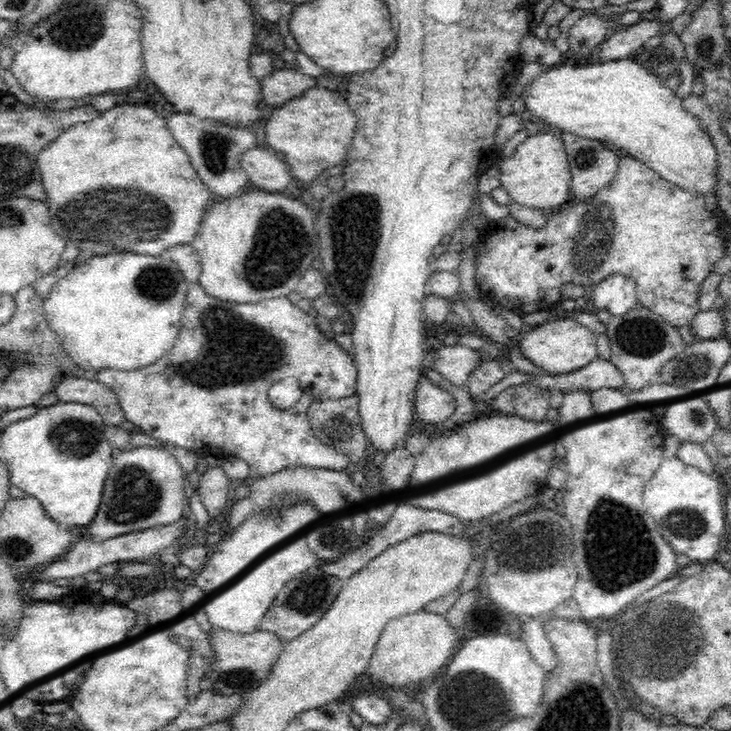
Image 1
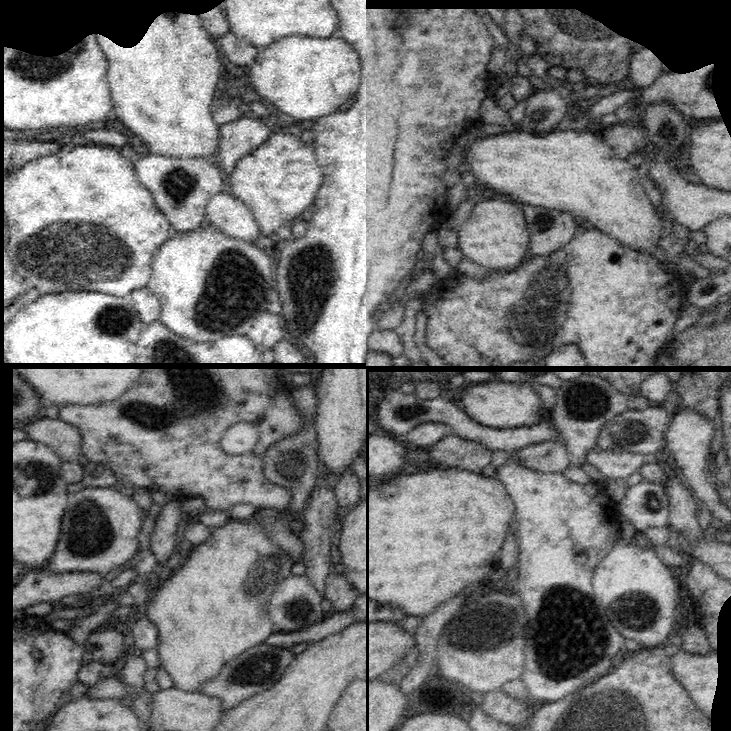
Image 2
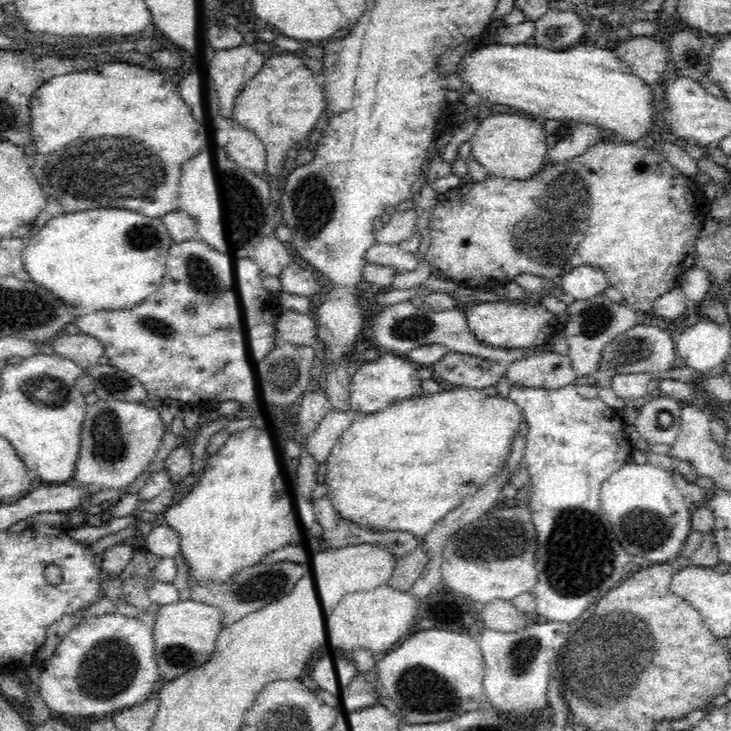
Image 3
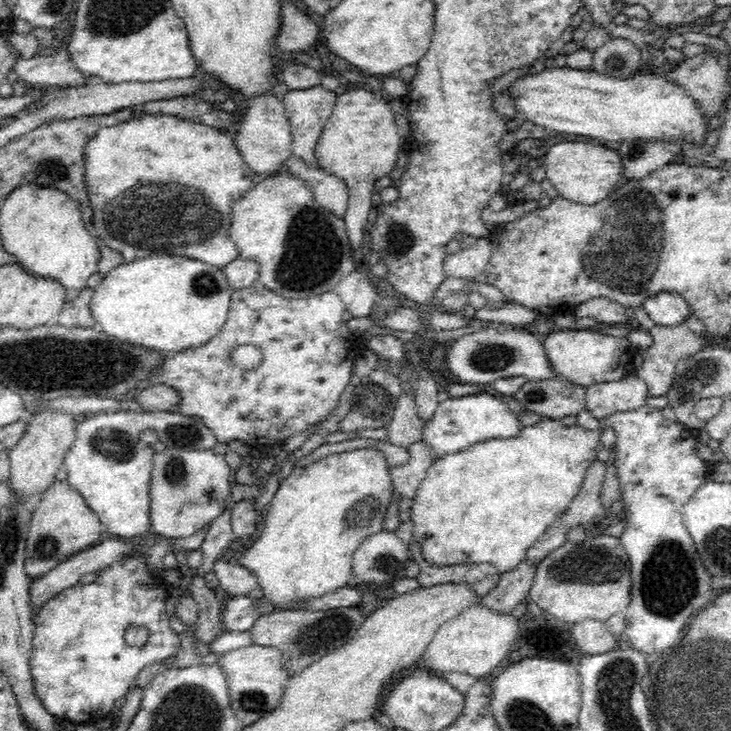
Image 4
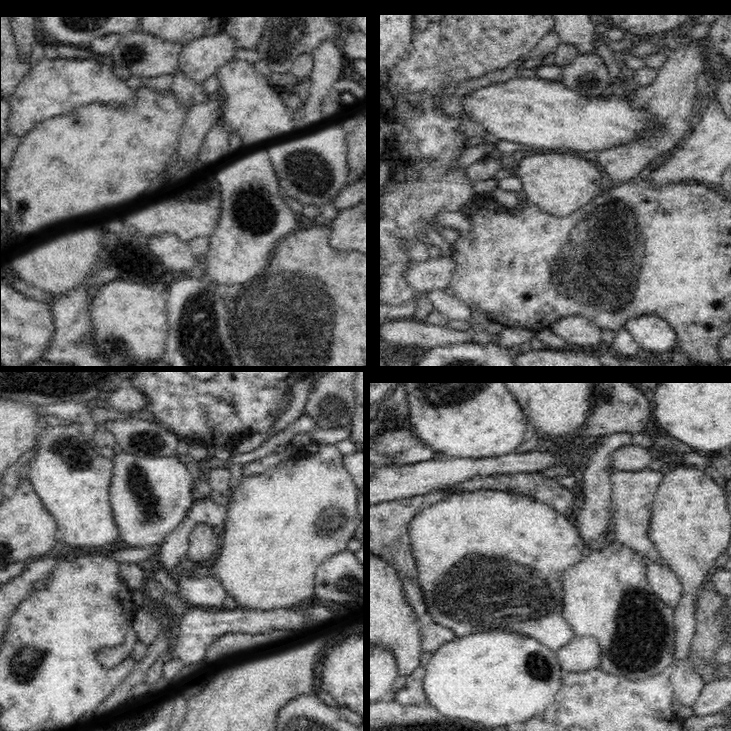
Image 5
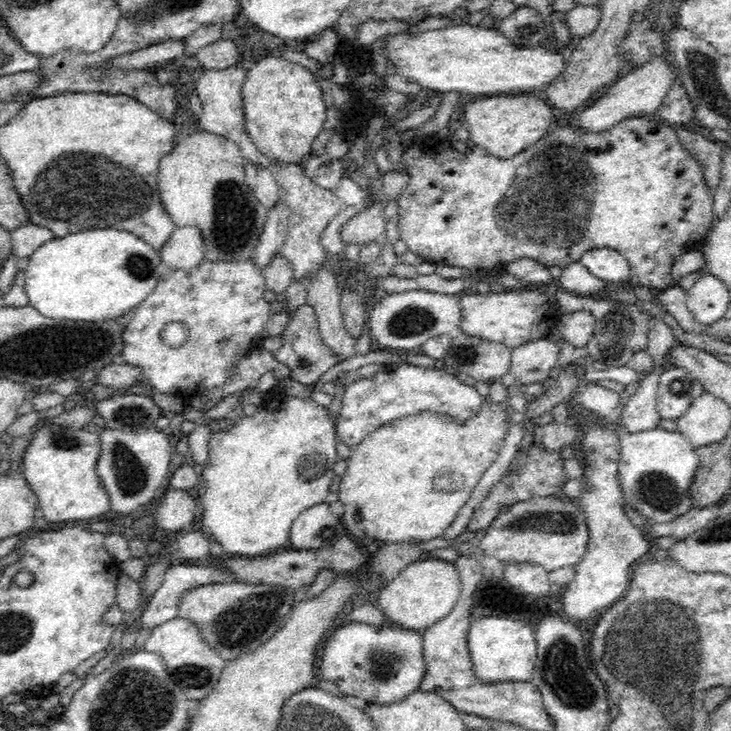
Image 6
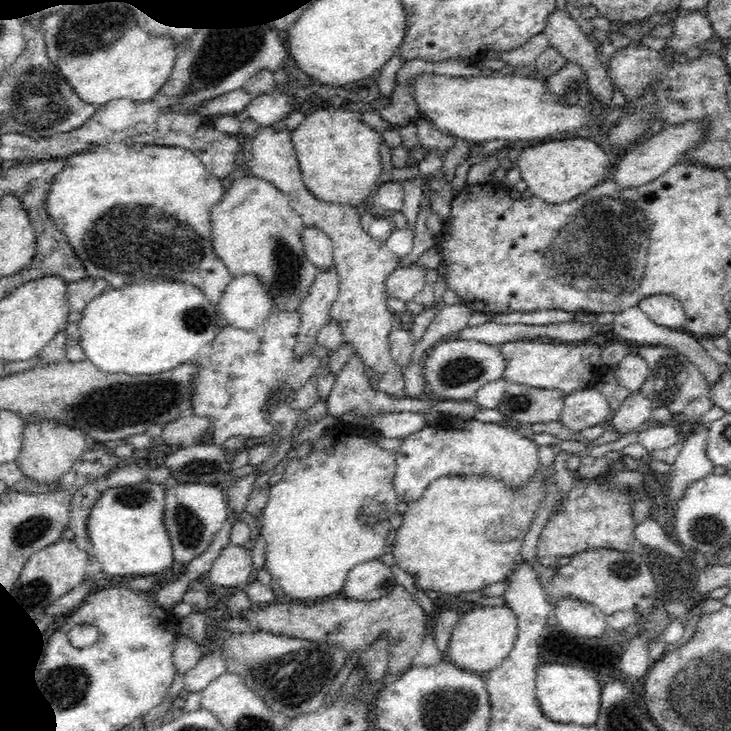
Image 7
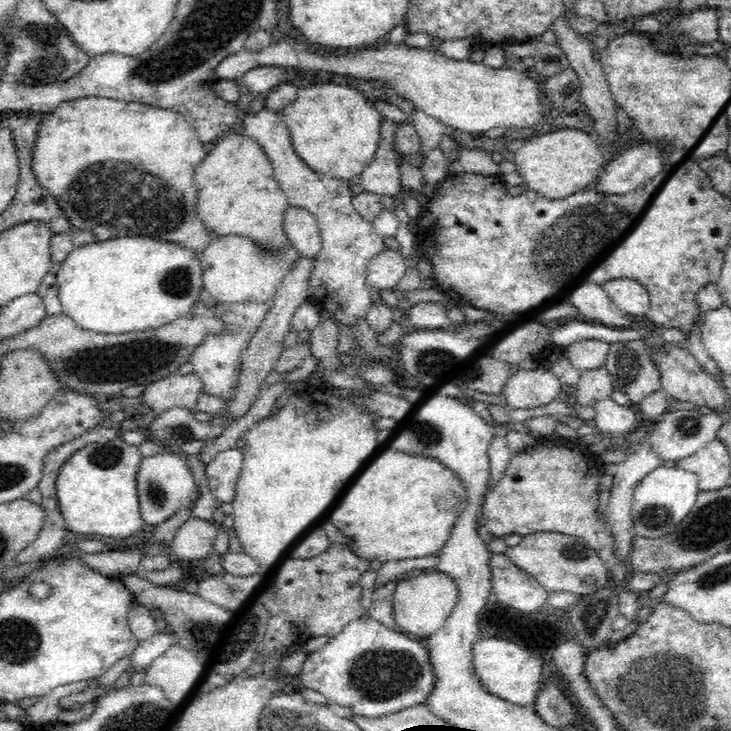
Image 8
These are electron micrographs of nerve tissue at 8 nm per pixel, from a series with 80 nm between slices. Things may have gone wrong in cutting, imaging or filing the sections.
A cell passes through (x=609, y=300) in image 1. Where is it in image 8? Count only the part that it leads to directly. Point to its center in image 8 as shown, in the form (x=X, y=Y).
(x=631, y=297)

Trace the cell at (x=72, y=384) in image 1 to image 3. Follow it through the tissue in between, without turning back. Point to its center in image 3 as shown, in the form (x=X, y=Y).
(x=84, y=350)

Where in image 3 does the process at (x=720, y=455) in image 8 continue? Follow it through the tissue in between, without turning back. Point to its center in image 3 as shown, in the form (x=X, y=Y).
(x=694, y=443)

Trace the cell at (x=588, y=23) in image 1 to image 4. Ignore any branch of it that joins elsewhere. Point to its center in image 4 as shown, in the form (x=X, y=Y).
(x=618, y=58)

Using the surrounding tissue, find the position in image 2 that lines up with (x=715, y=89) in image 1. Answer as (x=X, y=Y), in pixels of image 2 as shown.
(x=674, y=163)

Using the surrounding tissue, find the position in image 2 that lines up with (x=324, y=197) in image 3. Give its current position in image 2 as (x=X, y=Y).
(x=322, y=273)

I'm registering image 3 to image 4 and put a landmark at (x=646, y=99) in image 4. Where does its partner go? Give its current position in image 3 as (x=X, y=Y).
(x=581, y=76)

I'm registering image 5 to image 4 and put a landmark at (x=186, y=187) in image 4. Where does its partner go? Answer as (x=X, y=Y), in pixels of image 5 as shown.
(x=514, y=566)

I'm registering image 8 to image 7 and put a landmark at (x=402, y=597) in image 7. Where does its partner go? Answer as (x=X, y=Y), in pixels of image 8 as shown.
(x=342, y=559)

